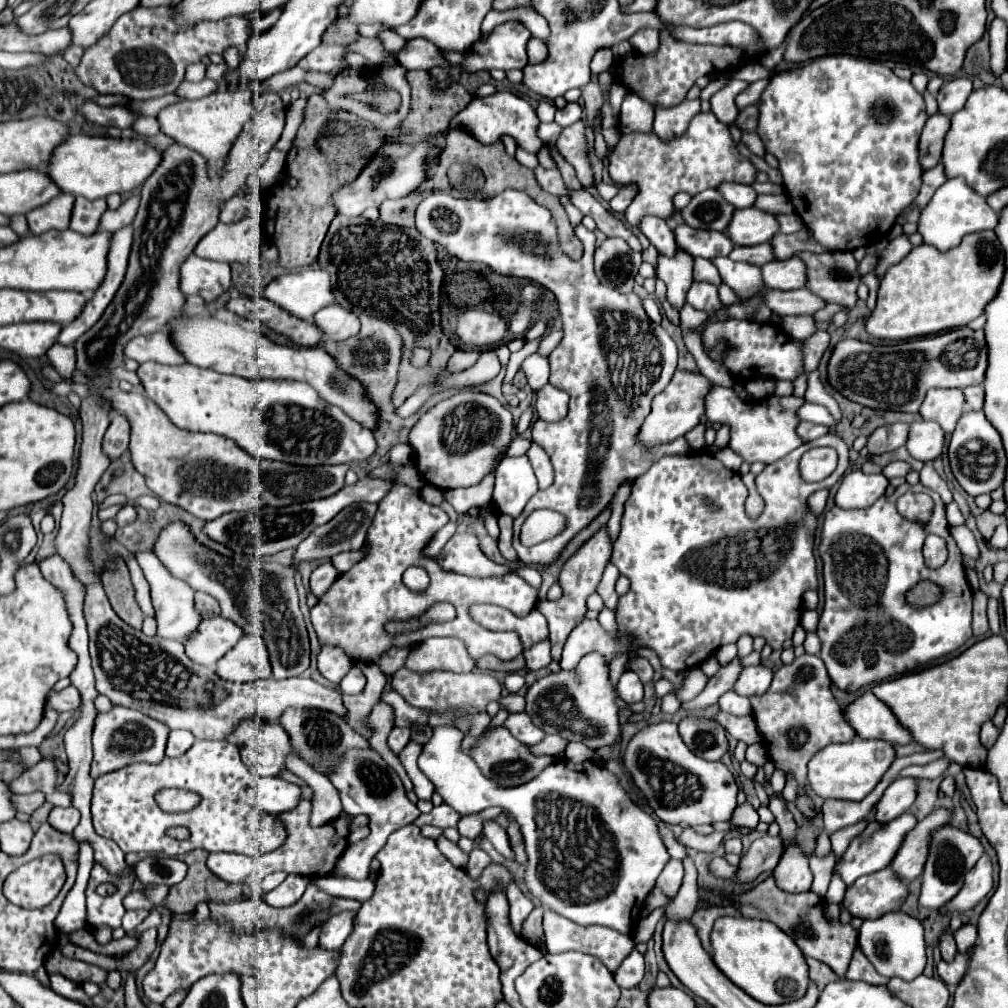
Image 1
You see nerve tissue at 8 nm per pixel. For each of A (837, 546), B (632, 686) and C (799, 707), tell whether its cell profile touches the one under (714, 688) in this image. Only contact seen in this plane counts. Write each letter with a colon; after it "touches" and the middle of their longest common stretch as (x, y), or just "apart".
A: apart
B: apart
C: apart

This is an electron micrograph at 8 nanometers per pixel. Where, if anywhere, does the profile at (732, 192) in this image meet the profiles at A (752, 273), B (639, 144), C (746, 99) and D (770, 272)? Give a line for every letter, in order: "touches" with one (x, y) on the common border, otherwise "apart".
A: apart
B: touches (733, 182)
C: apart
D: apart

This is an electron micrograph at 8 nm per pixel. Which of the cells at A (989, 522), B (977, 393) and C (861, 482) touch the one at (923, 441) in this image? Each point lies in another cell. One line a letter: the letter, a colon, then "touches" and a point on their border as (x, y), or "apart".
A: apart
B: apart
C: apart

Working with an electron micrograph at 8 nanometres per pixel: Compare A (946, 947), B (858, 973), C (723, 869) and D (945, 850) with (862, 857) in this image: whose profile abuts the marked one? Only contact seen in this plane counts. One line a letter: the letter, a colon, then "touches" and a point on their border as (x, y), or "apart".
A: apart
B: apart
C: apart
D: apart

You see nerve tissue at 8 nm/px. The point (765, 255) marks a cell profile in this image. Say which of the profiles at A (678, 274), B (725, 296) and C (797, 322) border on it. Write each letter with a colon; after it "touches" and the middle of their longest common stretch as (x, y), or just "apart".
A: apart
B: apart
C: apart

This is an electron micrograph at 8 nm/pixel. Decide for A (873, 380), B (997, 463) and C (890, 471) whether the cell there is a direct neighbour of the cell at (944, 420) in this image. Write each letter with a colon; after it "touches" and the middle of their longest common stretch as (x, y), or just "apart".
A: touches (936, 387)
B: touches (956, 423)
C: apart

